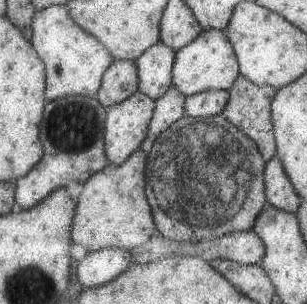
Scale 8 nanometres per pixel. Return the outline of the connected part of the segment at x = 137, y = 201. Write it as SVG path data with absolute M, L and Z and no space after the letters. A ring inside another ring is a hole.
M143 149L136 150L123 165L110 163L83 184L72 230L75 244L81 244L89 252L111 247L132 251L153 238L157 226L153 218L153 209L147 200L147 162L148 153Z

